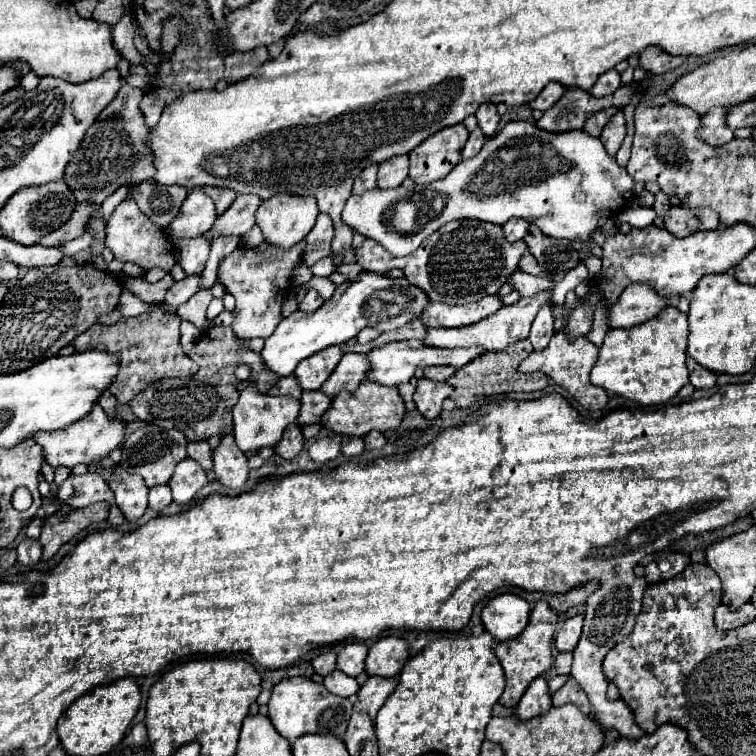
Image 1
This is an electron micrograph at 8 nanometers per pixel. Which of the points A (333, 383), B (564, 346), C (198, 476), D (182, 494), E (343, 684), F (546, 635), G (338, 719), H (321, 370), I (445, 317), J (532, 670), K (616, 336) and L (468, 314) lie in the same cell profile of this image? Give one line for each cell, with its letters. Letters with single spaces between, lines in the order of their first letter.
A
B
C D
E
F J
G
H
I L
K

